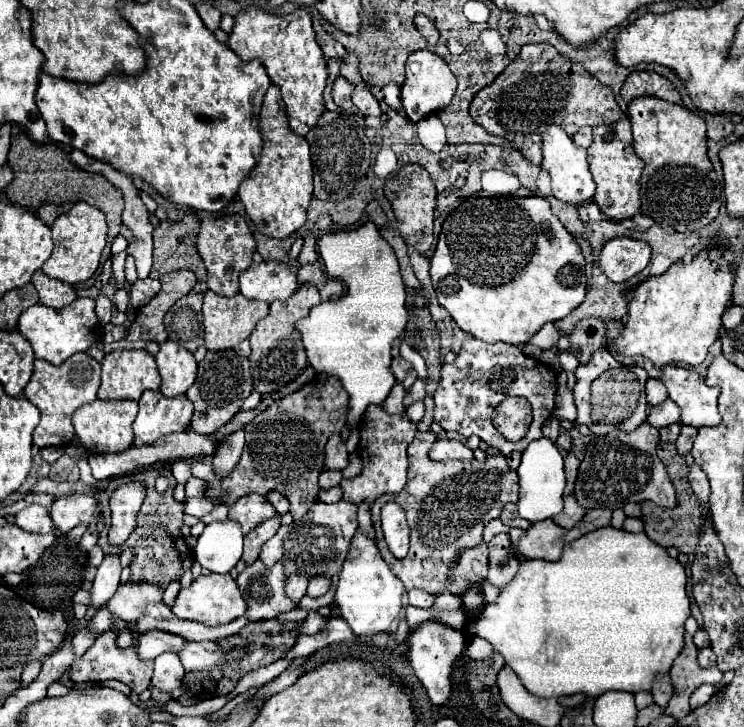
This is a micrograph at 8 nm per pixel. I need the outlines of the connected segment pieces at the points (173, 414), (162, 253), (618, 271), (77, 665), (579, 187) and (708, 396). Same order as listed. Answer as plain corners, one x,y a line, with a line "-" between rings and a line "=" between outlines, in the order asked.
146,390
140,398
140,410
134,420
134,436
142,444
188,430
192,420
192,402
186,396
166,398
162,392
=
186,214
182,222
160,222
154,230
154,266
150,278
162,278
168,272
188,268
196,272
198,280
206,280
206,268
196,250
198,232
198,216
=
634,238
608,240
598,256
598,266
612,282
626,282
646,268
650,262
650,246
=
108,630
108,632
102,632
94,644
86,650
86,654
76,660
72,664
72,668
68,670
70,672
70,680
74,684
84,684
84,682
102,682
102,680
120,680
124,684
128,684
132,688
132,692
136,694
142,694
148,686
150,686
150,678
152,678
152,660
142,660
138,656
138,648
136,648
136,642
128,648
120,648
116,644
116,632
114,630
=
550,124
544,132
542,132
542,168
546,168
552,176
552,194
562,200
562,202
588,202
594,196
594,182
592,182
592,174
586,162
586,152
582,148
576,148
572,138
562,130
562,126
558,124
=
682,366
662,368
658,378
668,388
668,396
680,406
682,424
690,426
718,426
718,392
720,388
706,386
704,378
700,378
694,370

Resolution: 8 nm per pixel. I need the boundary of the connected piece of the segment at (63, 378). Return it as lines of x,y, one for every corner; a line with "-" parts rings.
78,352
70,356
64,364
52,366
48,362
36,360
34,374
24,388
24,396
40,410
40,424
34,430
34,444
38,448
46,446
66,446
74,440
72,412
82,404
94,402
98,398
100,388
100,364
90,358
86,352

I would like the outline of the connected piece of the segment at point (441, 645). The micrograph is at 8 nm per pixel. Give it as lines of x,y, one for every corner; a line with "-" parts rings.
426,620
408,632
408,660
414,674
434,704
444,704
450,694
450,674
464,648
464,632
438,620

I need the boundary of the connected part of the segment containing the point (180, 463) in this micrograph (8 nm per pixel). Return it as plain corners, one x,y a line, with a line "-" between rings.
198,454
198,456
190,456
190,458
174,460
174,462
170,464
172,476
174,476
176,482
180,482
180,484
182,484
182,482
188,482
188,480
192,478
192,472
190,472
192,464
194,464
194,462
206,462
206,460
210,460
208,454

